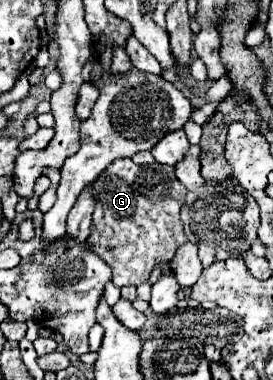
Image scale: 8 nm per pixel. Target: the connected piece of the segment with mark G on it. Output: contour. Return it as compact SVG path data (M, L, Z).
M130 158L114 160L106 168L106 172L98 176L94 184L94 198L96 198L96 208L92 214L92 232L88 236L90 248L112 268L112 282L118 288L140 286L150 278L156 266L170 262L176 250L188 242L180 220L180 208L184 206L186 200L186 188L178 182L174 166L164 166L158 162L140 166Z

